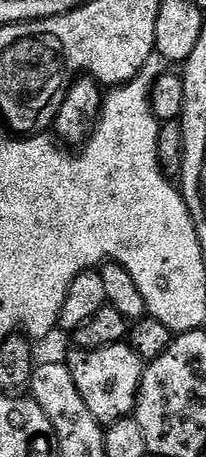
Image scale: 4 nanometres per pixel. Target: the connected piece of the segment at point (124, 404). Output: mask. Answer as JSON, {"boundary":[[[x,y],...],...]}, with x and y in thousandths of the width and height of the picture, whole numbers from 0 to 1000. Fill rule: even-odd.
{"boundary":[[[617,751],[485,764],[364,759],[350,766],[316,781],[316,796],[354,821],[354,838],[374,838],[374,856],[393,856],[393,873],[413,873],[413,891],[432,891],[432,899],[485,926],[631,915],[655,899],[704,805],[704,792],[675,783],[665,768],[646,768]]]}

